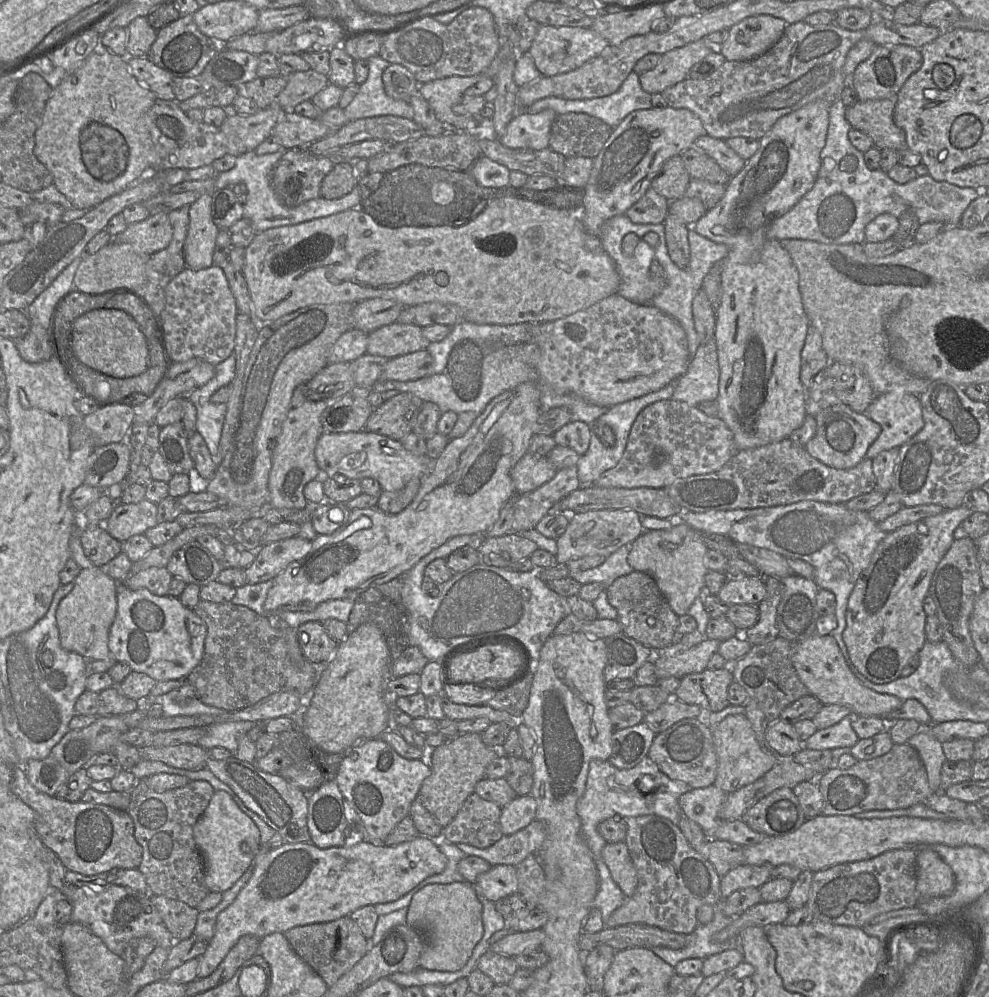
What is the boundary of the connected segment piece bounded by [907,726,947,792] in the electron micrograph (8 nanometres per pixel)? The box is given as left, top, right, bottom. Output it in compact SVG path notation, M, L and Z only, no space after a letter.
M930 726L922 727L907 743L917 750L925 766L930 788L934 792L940 791L941 770L947 761L942 743L930 734Z

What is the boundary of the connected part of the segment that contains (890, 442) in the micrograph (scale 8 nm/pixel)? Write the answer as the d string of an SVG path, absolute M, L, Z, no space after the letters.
M907 392L875 396L866 414L881 426L879 436L867 451L871 459L884 450L901 447L924 426L919 397Z

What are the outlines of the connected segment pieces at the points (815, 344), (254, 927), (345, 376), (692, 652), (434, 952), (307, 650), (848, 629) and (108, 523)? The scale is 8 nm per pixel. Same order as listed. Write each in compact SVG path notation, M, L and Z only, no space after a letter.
M810 325L801 352L801 382L806 390L813 384L815 376L829 365L819 332Z
M423 835L395 846L375 846L363 841L351 847L322 849L312 843L285 843L278 848L261 851L253 861L254 869L247 883L234 901L217 916L214 935L199 957L197 978L211 975L244 935L261 939L272 933L284 934L296 926L325 923L349 916L363 906L395 901L427 877L441 873L446 863L447 859L436 842Z
M329 363L306 383L305 396L312 401L339 398L354 386L350 363Z
M705 639L698 645L686 646L677 641L661 650L655 651L654 665L658 680L703 672L714 653L719 653L722 641Z
M464 882L429 884L416 892L407 908L406 924L420 930L425 936L425 947L420 955L420 968L436 971L457 971L471 957L477 943L484 935L483 906L475 892L475 886Z
M318 621L301 624L297 634L304 657L311 663L330 661L339 644Z
M960 506L904 525L889 533L874 551L869 566L861 573L848 600L843 631L851 662L871 682L886 684L898 679L905 666L922 649L926 642L925 624L928 617L923 602L928 596L933 574L955 540L955 529L973 512L970 507Z
M147 499L133 504L116 502L103 523L106 531L120 542L142 535L157 524L157 504Z

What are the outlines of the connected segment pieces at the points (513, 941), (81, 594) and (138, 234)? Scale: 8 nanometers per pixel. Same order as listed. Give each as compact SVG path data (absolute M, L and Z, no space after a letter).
M543 929L526 932L511 931L508 935L492 944L490 950L500 955L515 957L522 953L541 949L543 940Z
M92 566L81 569L74 580L74 587L59 603L56 620L60 645L63 649L77 653L88 660L100 660L110 667L116 661L109 650L111 625L117 612L117 585L101 568Z
M158 212L139 222L127 224L126 229L113 238L115 243L130 245L146 257L166 248L171 242L173 229L168 213Z

